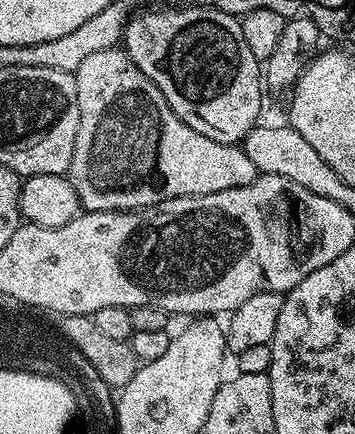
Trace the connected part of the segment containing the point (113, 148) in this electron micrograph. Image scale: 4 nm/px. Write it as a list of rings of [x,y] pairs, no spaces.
[[[122,48],[97,51],[75,69],[77,83],[77,143],[69,170],[71,186],[77,191],[79,204],[92,213],[117,211],[128,207],[150,207],[168,197],[196,197],[225,191],[229,187],[251,185],[257,176],[253,160],[239,145],[217,143],[197,135],[173,112],[165,95],[128,59]]]

